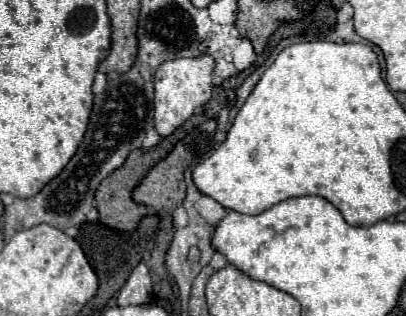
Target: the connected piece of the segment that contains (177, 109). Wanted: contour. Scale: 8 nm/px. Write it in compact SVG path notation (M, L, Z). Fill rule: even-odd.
M199 55L199 57L183 57L183 59L173 59L165 61L159 65L155 73L155 129L159 131L161 137L171 135L177 127L181 127L197 107L205 105L211 99L213 75L215 61L211 55Z

